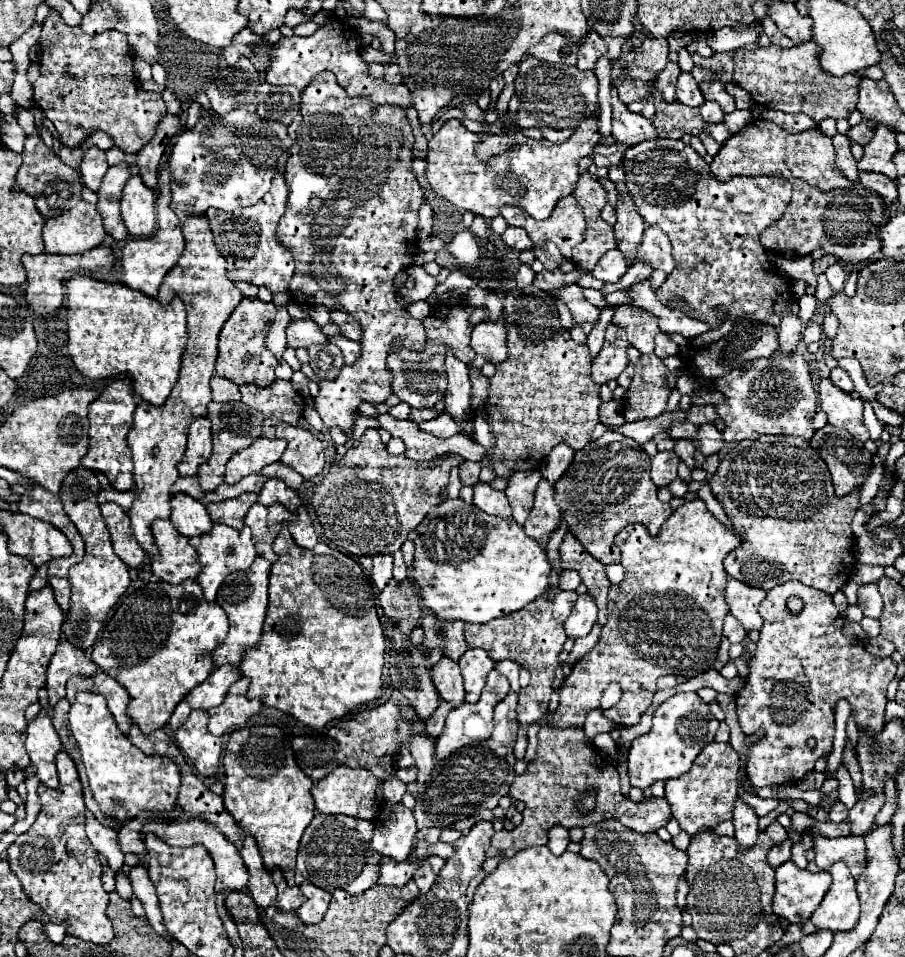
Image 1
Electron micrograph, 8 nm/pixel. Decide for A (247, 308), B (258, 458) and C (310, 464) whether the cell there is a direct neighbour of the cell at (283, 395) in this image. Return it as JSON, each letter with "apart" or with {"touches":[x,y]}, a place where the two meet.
{"A":{"touches":[258,385]},"B":{"touches":[268,437]},"C":{"touches":[282,422]}}

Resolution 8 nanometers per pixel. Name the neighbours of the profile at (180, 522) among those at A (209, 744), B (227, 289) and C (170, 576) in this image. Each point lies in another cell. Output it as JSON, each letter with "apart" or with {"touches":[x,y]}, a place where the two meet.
{"A":"apart","B":{"touches":[170,506]},"C":{"touches":[176,529]}}

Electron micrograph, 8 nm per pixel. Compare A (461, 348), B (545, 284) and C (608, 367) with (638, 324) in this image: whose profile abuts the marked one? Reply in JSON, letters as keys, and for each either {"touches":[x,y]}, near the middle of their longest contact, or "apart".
{"A":"apart","B":"apart","C":{"touches":[624,332]}}

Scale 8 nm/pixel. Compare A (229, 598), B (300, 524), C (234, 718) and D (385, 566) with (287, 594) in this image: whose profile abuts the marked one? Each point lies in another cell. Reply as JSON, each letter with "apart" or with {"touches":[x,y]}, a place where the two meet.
{"A":{"touches":[265,616]},"B":{"touches":[297,543]},"C":{"touches":[254,698]},"D":{"touches":[372,583]}}

